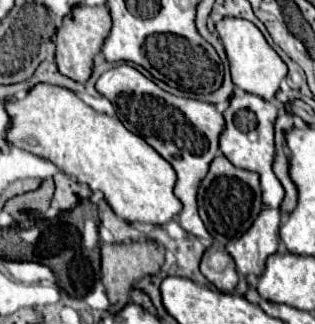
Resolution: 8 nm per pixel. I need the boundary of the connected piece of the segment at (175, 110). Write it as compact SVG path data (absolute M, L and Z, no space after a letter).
M122 63L110 71L106 71L98 83L96 89L114 101L118 109L120 121L134 133L142 135L144 141L154 147L178 173L176 181L176 197L182 201L182 211L178 215L178 223L192 235L210 239L208 229L204 227L198 207L196 207L196 195L200 187L200 179L208 173L208 167L214 157L220 155L218 137L224 129L224 117L216 111L212 103L196 101L196 99L184 99L176 97L164 89L160 89L154 81L146 79L138 69Z

